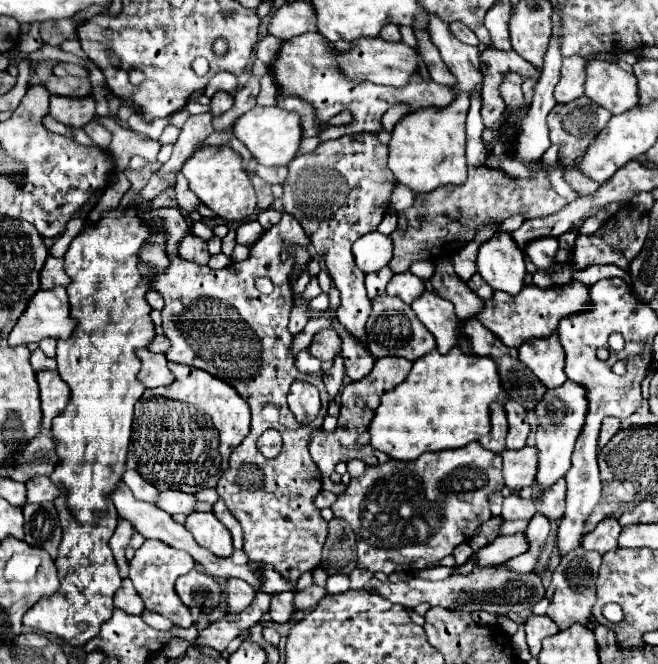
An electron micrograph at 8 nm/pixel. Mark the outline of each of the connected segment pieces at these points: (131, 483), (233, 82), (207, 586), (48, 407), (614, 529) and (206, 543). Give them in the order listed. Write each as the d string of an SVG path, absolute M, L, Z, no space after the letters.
M127 470L125 476L123 476L123 480L125 480L125 484L131 488L133 496L137 496L137 500L153 502L153 500L157 498L157 492L159 492L159 490L157 490L155 486L151 486L149 482L145 482L145 480L139 476L139 472Z
M217 72L211 80L209 80L209 84L205 86L205 96L207 98L211 98L215 92L219 92L219 90L225 90L225 92L229 92L229 94L233 94L235 90L237 90L237 78L233 76L233 74L229 74L229 72Z
M197 570L179 576L175 590L183 600L183 604L187 604L189 608L209 608L209 610L217 608L225 594L225 588L219 586L215 578Z
M49 370L39 372L37 382L39 382L39 390L41 390L41 412L43 412L41 426L45 430L49 430L51 420L63 412L71 394L69 394L69 386L61 380L61 376L57 372L49 372Z
M605 518L597 524L597 528L593 532L583 536L581 546L585 546L587 550L597 550L599 554L605 554L617 546L619 532L621 532L621 526L619 526L617 518Z
M193 512L187 516L183 526L189 528L199 546L207 548L215 556L227 558L233 554L229 530L211 512Z

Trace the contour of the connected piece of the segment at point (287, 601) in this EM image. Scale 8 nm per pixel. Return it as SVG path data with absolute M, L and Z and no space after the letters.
M289 592L283 594L275 594L271 598L271 606L269 606L269 616L273 622L289 622L293 616L293 596Z

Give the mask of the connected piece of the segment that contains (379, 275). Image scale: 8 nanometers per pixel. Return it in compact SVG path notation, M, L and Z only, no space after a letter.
M385 266L385 268L381 268L381 270L373 272L373 274L367 274L365 286L367 286L367 294L369 294L371 300L373 300L373 296L379 296L381 292L385 292L385 288L387 288L389 280L393 278L393 274L395 272L389 266Z

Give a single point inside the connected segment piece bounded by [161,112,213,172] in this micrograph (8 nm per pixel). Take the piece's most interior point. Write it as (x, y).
(197, 128)

